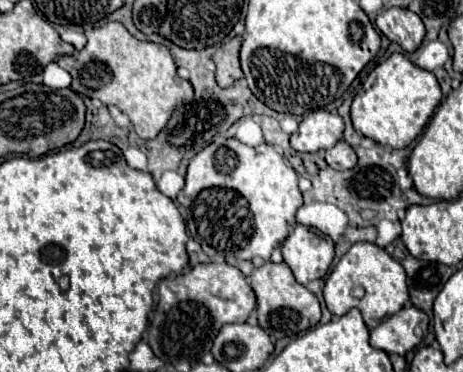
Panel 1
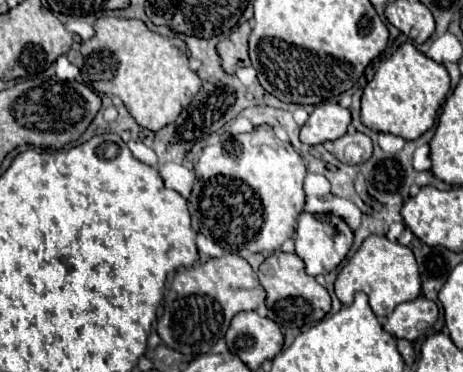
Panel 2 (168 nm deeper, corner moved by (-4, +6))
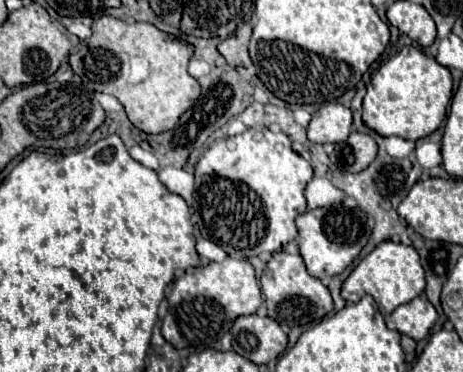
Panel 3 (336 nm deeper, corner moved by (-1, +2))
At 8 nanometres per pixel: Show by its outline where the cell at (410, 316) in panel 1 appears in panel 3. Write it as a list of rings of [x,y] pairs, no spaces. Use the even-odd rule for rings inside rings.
[[[415,297],[413,301],[399,305],[387,317],[387,325],[389,329],[397,329],[401,335],[407,335],[419,341],[429,337],[429,331],[437,319],[439,319],[439,313],[427,299]]]

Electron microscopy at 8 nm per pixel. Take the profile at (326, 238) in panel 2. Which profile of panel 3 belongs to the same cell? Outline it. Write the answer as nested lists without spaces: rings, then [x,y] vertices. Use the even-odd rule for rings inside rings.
[[[345,205],[305,211],[301,217],[297,217],[297,229],[299,229],[297,239],[299,239],[301,257],[309,273],[317,279],[339,275],[341,271],[345,271],[371,239],[367,213],[363,213],[361,209],[347,209]]]

